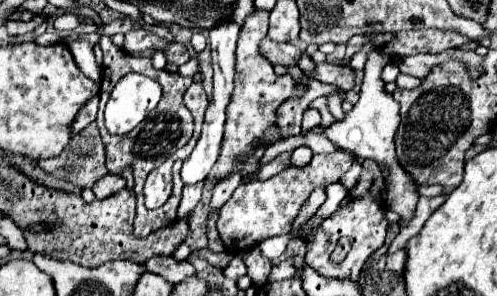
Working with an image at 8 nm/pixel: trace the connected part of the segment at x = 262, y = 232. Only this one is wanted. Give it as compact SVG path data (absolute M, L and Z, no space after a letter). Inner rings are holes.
M339 150L335 154L327 154L327 156L315 154L313 160L303 168L289 166L265 182L241 184L233 192L229 202L221 208L221 214L217 220L219 238L223 240L225 248L235 254L239 250L249 250L249 248L261 244L265 238L287 234L291 230L291 222L295 220L299 208L309 198L309 194L317 186L329 186L333 182L339 182L341 174L347 172L351 168L351 164L353 164L353 158L343 150Z

